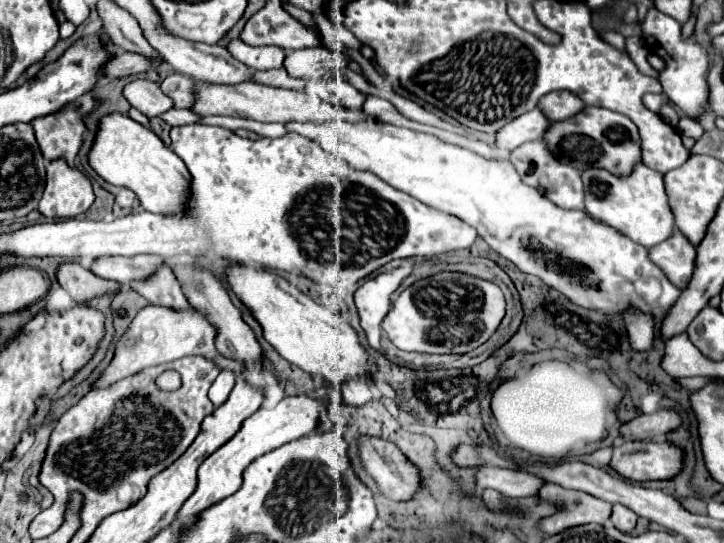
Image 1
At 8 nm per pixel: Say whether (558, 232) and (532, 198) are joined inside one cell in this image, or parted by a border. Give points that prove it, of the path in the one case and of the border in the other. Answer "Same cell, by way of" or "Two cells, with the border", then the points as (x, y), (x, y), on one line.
Same cell, by way of (559, 231)

